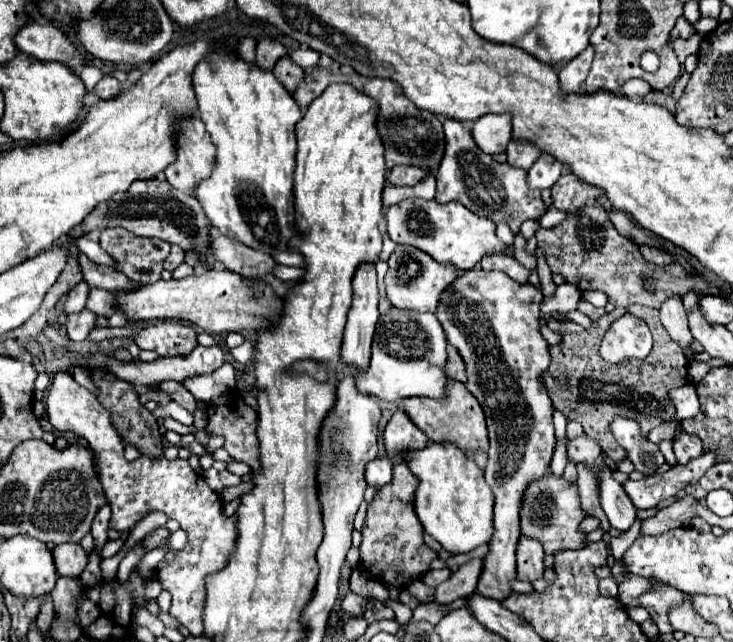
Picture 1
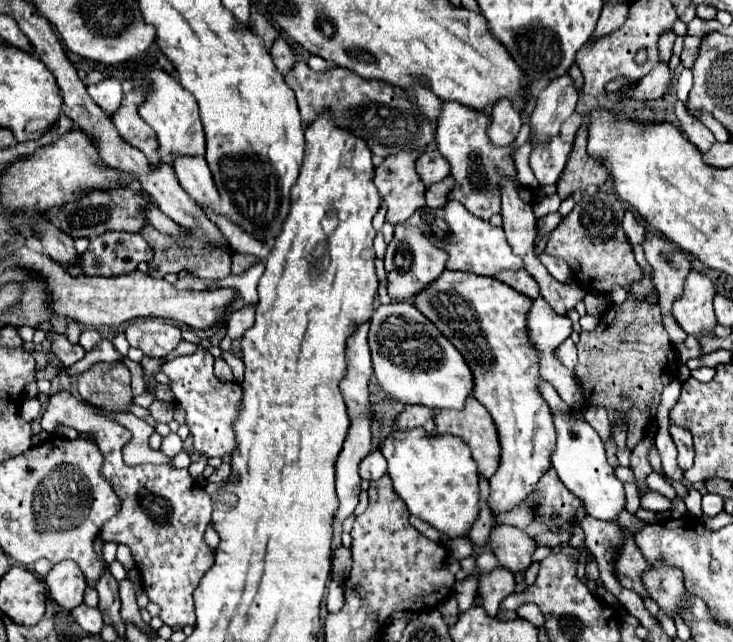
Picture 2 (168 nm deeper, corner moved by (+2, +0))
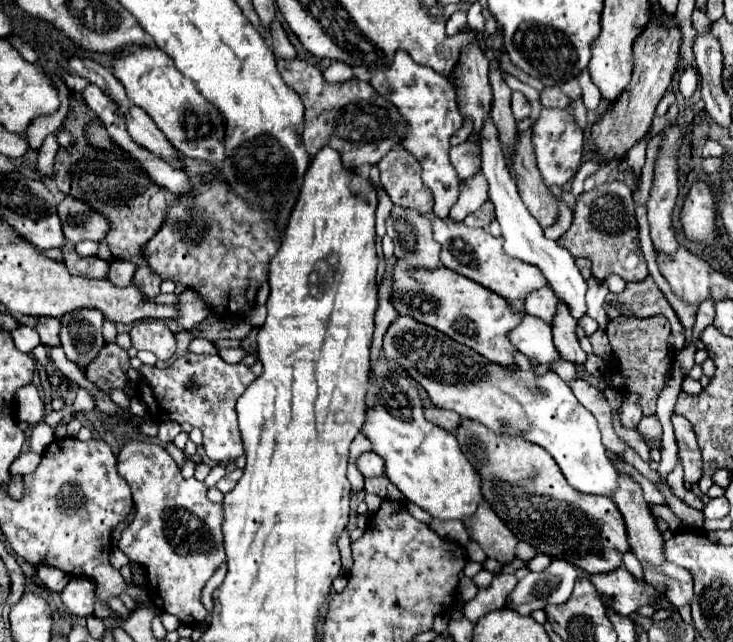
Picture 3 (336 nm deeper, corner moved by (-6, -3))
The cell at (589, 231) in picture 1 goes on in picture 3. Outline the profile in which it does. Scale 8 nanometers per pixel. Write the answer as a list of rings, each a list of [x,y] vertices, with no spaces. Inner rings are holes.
[[[604,182],[590,192],[582,192],[576,198],[572,224],[558,238],[558,244],[574,258],[588,258],[592,262],[592,274],[602,280],[612,272],[620,274],[626,282],[640,282],[648,276],[648,266],[638,244],[632,192],[624,182]]]

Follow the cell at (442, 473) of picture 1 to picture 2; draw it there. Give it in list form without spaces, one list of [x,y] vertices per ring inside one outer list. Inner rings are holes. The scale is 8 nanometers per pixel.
[[[424,429],[396,431],[386,437],[382,449],[372,451],[360,463],[360,477],[376,481],[386,473],[392,477],[394,491],[408,505],[408,511],[436,527],[450,539],[466,537],[480,513],[478,469],[468,445],[454,435],[426,435]]]

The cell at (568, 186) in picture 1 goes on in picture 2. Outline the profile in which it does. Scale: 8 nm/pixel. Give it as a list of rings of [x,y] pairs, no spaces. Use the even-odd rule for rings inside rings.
[[[580,127],[574,139],[568,163],[564,167],[564,173],[560,175],[560,181],[558,181],[558,197],[562,201],[590,187],[600,187],[608,179],[608,171],[602,165],[596,165],[594,159],[588,157],[586,139],[588,139],[588,133],[584,127]]]

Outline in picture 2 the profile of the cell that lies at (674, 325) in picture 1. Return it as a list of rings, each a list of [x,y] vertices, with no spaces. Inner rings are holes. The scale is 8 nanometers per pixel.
[[[650,231],[646,233],[642,247],[648,263],[652,265],[652,279],[658,291],[658,305],[662,315],[672,315],[672,305],[676,297],[680,297],[686,275],[690,273],[690,261],[678,245]]]

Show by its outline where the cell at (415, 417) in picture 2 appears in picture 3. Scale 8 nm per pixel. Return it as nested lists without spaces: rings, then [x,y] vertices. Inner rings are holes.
[[[428,408],[426,410],[426,418],[430,422],[434,422],[436,426],[448,430],[448,432],[456,432],[456,428],[460,426],[462,422],[462,416],[456,414],[456,412],[450,412],[450,410],[442,410],[442,408]]]

